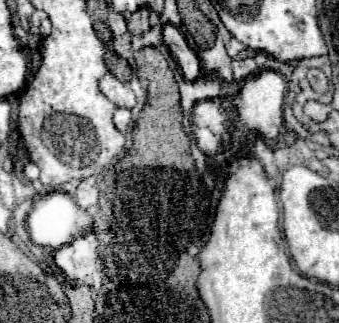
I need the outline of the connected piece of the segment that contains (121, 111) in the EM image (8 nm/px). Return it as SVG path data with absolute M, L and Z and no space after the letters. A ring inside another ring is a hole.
M117 108L117 112L115 112L115 126L117 126L121 132L127 132L127 128L131 126L131 110L127 110L127 108Z

